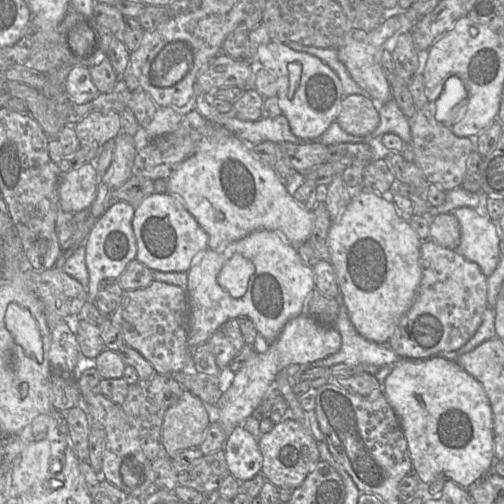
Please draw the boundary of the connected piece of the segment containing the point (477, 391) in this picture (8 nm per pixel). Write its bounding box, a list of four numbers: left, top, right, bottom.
[383,356,495,491]

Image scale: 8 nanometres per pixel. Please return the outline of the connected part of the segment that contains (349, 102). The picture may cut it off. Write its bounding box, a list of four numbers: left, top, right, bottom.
[336,95,380,136]

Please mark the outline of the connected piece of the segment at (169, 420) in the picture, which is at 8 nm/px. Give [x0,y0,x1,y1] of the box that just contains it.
[160,390,210,459]

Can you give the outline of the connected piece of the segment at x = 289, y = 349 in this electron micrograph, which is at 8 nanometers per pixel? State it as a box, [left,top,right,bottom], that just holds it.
[216,313,341,437]

